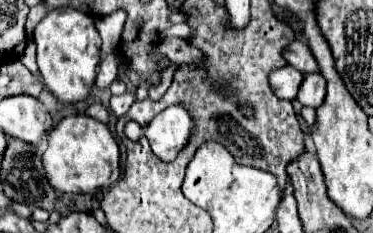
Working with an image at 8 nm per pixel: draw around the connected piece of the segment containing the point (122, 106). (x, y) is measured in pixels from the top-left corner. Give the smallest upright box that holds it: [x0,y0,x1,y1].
[110,93,136,117]

